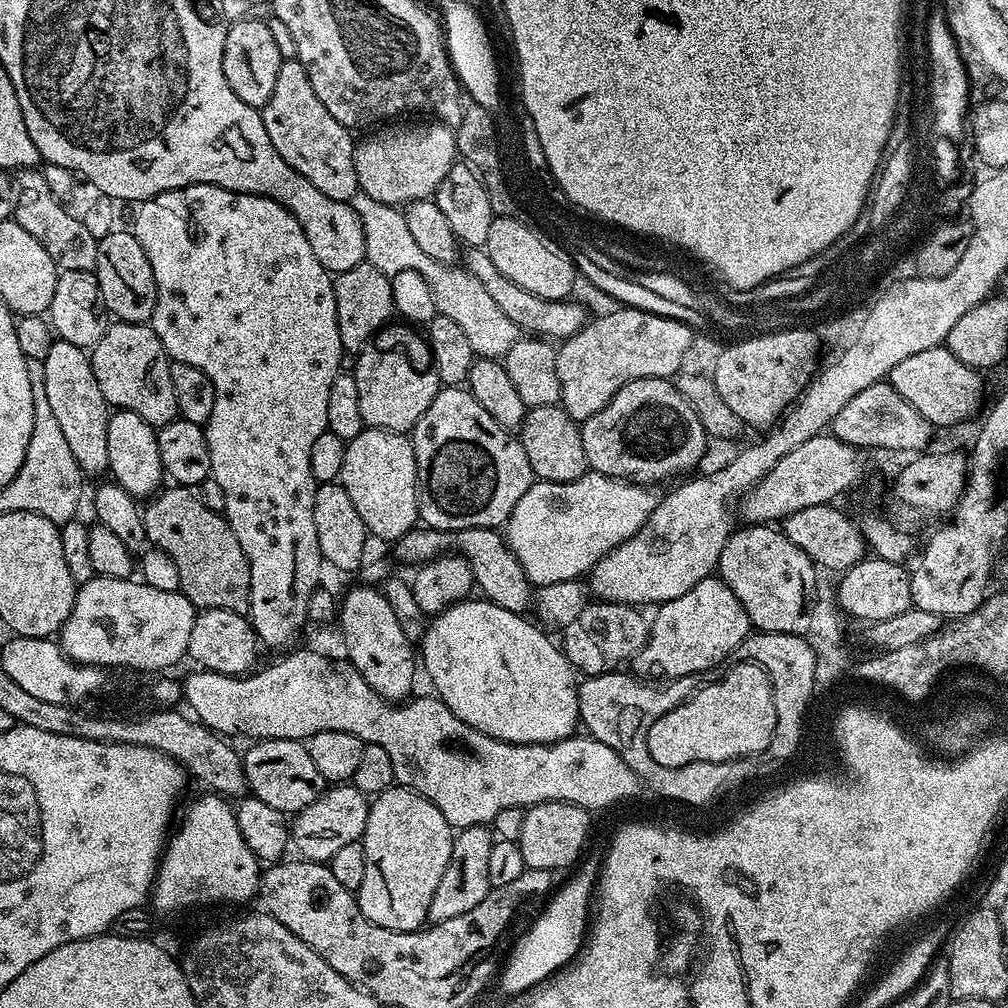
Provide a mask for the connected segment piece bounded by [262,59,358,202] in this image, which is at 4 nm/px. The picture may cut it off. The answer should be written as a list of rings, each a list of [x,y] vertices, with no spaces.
[[[281,60],[278,79],[274,82],[274,94],[265,102],[262,109],[266,134],[274,142],[274,150],[295,172],[302,174],[322,194],[335,200],[351,201],[358,191],[354,170],[353,133],[326,110],[326,106],[314,94],[310,78],[300,60]]]

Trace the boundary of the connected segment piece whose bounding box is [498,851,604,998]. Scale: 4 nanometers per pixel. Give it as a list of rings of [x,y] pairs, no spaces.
[[[592,853],[581,861],[580,871],[570,877],[564,884],[555,889],[549,897],[546,908],[515,944],[508,963],[498,979],[498,985],[505,991],[511,992],[514,998],[522,992],[545,983],[550,977],[564,967],[569,961],[575,959],[583,947],[586,938],[592,901],[598,882],[600,869],[603,867],[603,853]]]

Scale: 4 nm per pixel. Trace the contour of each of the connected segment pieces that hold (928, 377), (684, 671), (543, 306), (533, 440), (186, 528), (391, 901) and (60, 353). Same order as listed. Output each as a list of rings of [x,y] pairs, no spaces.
[[[941,346],[910,354],[910,358],[902,358],[902,362],[898,362],[894,370],[890,370],[886,380],[894,386],[894,390],[898,390],[898,394],[902,394],[902,398],[906,398],[906,402],[910,402],[910,406],[914,406],[914,410],[918,410],[918,414],[922,414],[922,418],[926,418],[940,429],[948,428],[951,424],[960,424],[967,416],[975,414],[976,407],[984,396],[984,380],[980,376],[983,375],[977,369],[958,362],[958,358],[954,358],[949,348]]]
[[[715,575],[708,576],[698,586],[694,586],[682,598],[674,598],[659,605],[655,609],[656,617],[652,616],[649,639],[635,657],[630,661],[630,668],[637,677],[654,678],[650,676],[665,676],[665,681],[674,681],[680,677],[695,677],[695,672],[704,672],[715,664],[720,664],[728,655],[735,653],[747,636],[753,631],[746,610],[742,610],[742,602],[734,598],[734,590],[726,586],[724,581]]]
[[[487,247],[468,248],[465,253],[465,256],[464,253],[462,256],[463,267],[470,274],[474,274],[474,278],[478,278],[478,282],[482,282],[482,286],[486,286],[486,290],[492,295],[494,302],[498,302],[502,306],[506,318],[510,318],[510,322],[514,322],[514,326],[519,328],[521,333],[531,334],[537,338],[547,338],[552,342],[563,342],[569,340],[574,334],[578,334],[578,330],[582,330],[588,323],[590,313],[576,301],[576,298],[567,300],[538,298],[534,294],[530,294],[530,290],[522,290],[522,286],[510,282],[510,278],[506,278],[506,274],[502,274],[502,270],[498,270],[498,266],[494,266],[494,258],[490,258]]]
[[[559,403],[527,409],[518,435],[526,450],[526,458],[530,458],[532,474],[536,480],[574,482],[589,471],[586,450],[582,450],[580,424],[570,419]]]
[[[168,487],[143,505],[148,544],[170,554],[174,566],[178,566],[180,591],[197,610],[213,608],[247,613],[250,566],[246,554],[242,554],[242,546],[238,546],[238,538],[234,538],[234,530],[221,513],[206,507],[191,487]]]
[[[393,786],[380,792],[368,805],[366,830],[362,843],[366,850],[366,875],[362,878],[360,891],[355,893],[362,914],[370,922],[386,930],[399,932],[419,932],[425,927],[430,910],[430,898],[446,874],[446,866],[452,853],[454,829],[442,818],[442,810],[434,806],[425,796],[420,796],[411,788]]]
[[[59,338],[53,339],[50,354],[43,360],[45,364],[46,397],[54,410],[71,453],[77,459],[78,466],[84,474],[90,472],[108,472],[108,455],[106,454],[106,426],[110,415],[110,406],[106,398],[102,398],[102,390],[98,386],[98,378],[94,378],[94,370],[89,353],[76,345],[71,345]]]

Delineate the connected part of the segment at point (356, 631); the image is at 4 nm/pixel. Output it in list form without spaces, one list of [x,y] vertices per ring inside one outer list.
[[[357,586],[345,594],[338,604],[338,625],[344,631],[344,648],[348,663],[355,666],[366,682],[383,700],[400,702],[409,695],[418,672],[418,656],[414,644],[398,626],[396,615],[376,586]]]

